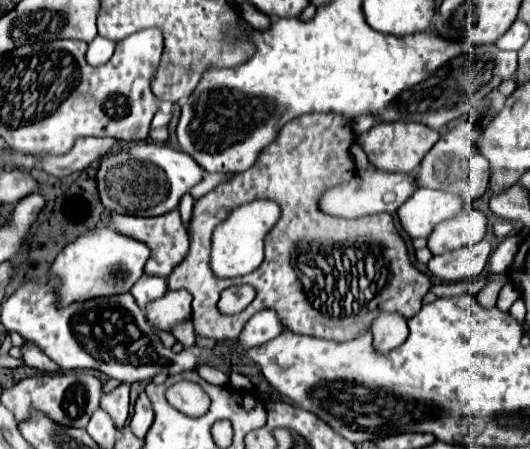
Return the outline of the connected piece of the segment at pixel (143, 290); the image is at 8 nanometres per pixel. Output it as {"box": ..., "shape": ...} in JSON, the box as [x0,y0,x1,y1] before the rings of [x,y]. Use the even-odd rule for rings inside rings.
{"box":[132,274,168,310],"shape":[[[144,274],[134,286],[132,286],[132,296],[136,298],[136,304],[144,310],[148,302],[158,300],[160,296],[164,296],[168,290],[168,282],[162,276],[148,276]]]}

